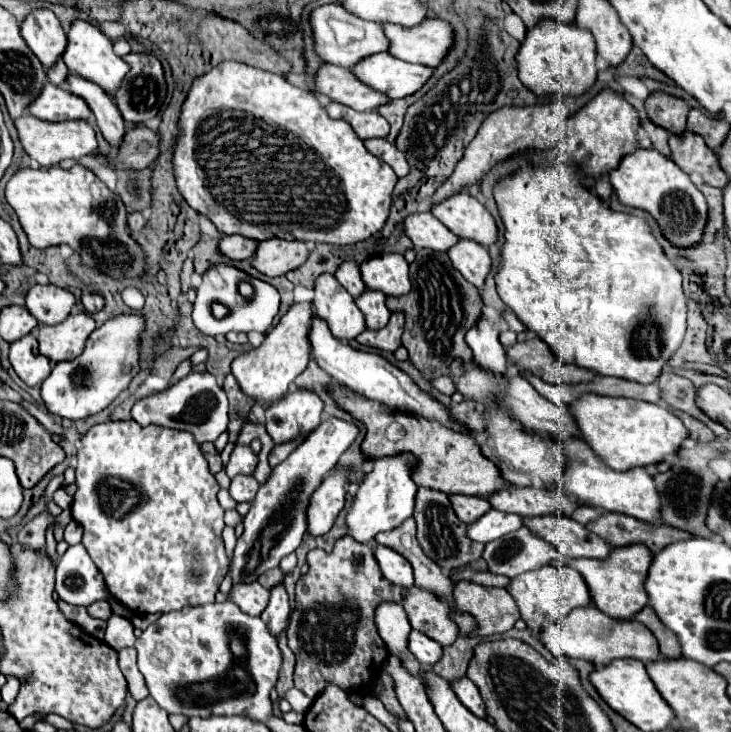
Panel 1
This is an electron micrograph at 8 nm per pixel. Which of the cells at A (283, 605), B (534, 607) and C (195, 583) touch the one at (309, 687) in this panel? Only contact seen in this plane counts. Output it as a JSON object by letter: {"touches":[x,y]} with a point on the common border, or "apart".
{"A":{"touches":[288,618]},"B":"apart","C":"apart"}

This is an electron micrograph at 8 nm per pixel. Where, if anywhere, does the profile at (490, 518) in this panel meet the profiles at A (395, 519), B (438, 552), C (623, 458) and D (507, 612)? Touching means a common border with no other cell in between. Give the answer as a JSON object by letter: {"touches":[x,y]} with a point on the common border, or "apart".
{"A":"apart","B":{"touches":[470,537]},"C":"apart","D":"apart"}

